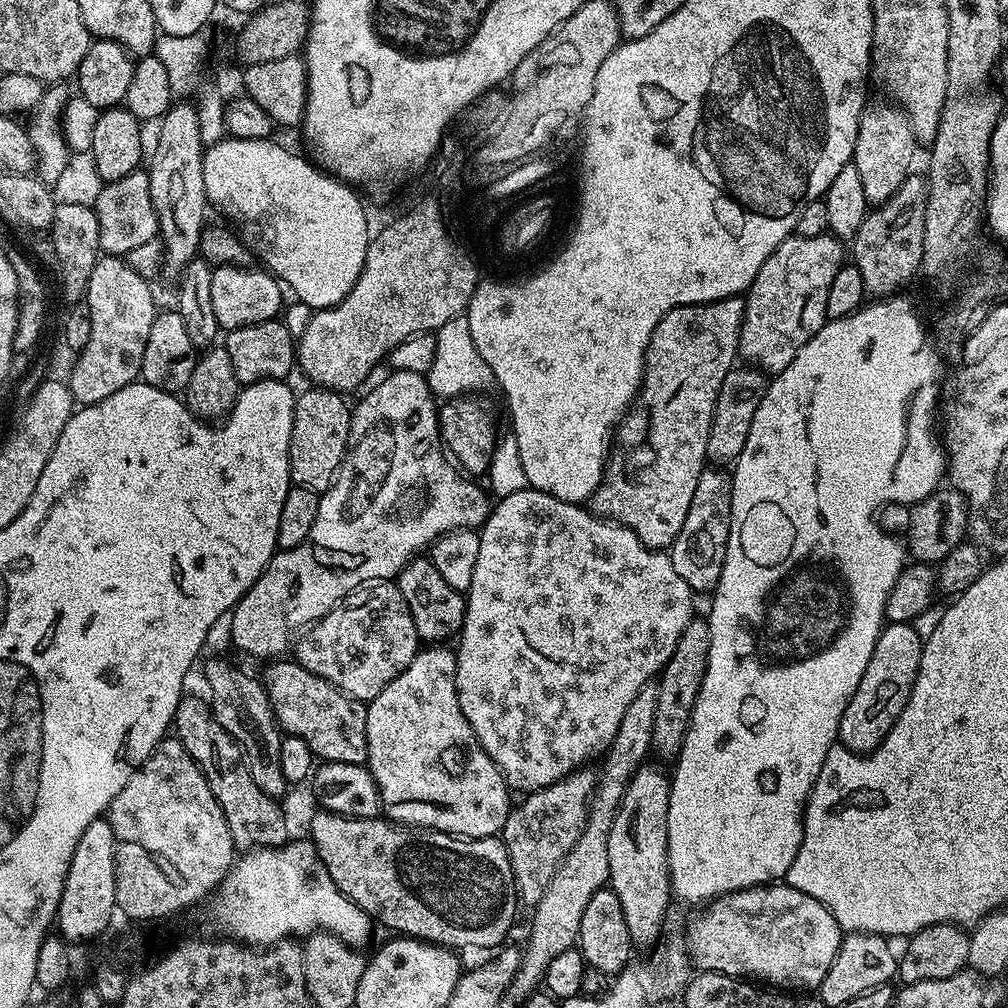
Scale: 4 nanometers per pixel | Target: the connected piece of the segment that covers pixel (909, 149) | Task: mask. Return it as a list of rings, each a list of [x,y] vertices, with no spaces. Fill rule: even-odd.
[[[895,103],[872,104],[865,107],[860,125],[858,138],[852,151],[851,163],[856,165],[858,174],[862,177],[862,190],[866,193],[869,205],[885,204],[902,186],[904,179],[913,171],[912,159],[916,156],[918,141],[912,133],[912,123],[903,107]]]

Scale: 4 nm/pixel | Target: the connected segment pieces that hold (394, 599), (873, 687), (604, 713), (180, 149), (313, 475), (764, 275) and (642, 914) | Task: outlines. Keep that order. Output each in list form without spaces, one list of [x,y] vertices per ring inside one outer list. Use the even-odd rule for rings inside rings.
[[[376,582],[351,593],[343,604],[317,620],[303,636],[304,641],[294,653],[299,664],[310,670],[310,674],[330,682],[339,692],[361,702],[382,694],[382,690],[414,662],[422,647],[410,606],[392,582]]]
[[[885,623],[874,654],[870,654],[870,662],[866,662],[866,674],[862,674],[862,682],[858,682],[858,690],[854,690],[840,719],[839,743],[857,754],[867,754],[883,742],[910,698],[923,649],[924,641],[915,623]]]
[[[527,487],[509,496],[499,497],[479,533],[480,546],[478,562],[474,564],[474,582],[466,593],[464,627],[458,633],[460,648],[455,649],[458,702],[482,750],[490,754],[509,785],[515,791],[517,788],[520,794],[537,792],[565,780],[577,768],[585,767],[591,756],[596,756],[599,752],[600,755],[607,753],[611,748],[618,734],[618,726],[622,726],[626,706],[634,702],[642,686],[653,683],[663,672],[666,662],[670,662],[670,654],[674,654],[674,646],[678,646],[678,638],[682,638],[682,632],[694,618],[694,593],[674,570],[674,562],[667,551],[647,548],[638,538],[638,534],[634,534],[626,526],[613,524],[587,507],[562,502],[536,488]]]
[[[173,103],[172,107],[159,121],[160,133],[156,136],[156,149],[151,149],[152,168],[147,169],[150,192],[154,202],[154,210],[160,219],[159,235],[164,242],[164,259],[166,268],[176,274],[183,273],[191,260],[197,259],[200,247],[200,233],[206,227],[204,211],[209,211],[208,195],[206,194],[206,182],[202,178],[202,166],[206,145],[199,134],[199,114],[195,107],[188,104]]]
[[[319,386],[309,387],[309,392],[299,393],[294,406],[294,430],[290,438],[290,474],[298,489],[309,488],[323,494],[331,488],[344,457],[348,455],[352,439],[352,408],[338,392]]]
[[[831,234],[814,238],[787,236],[778,250],[762,262],[762,270],[758,270],[756,281],[746,293],[744,321],[740,327],[743,359],[745,356],[749,365],[768,374],[786,370],[786,366],[794,362],[794,354],[798,354],[828,320],[826,294],[830,294],[834,274],[838,274],[845,263],[845,245]]]
[[[652,762],[641,764],[632,774],[630,782],[624,786],[624,797],[616,811],[614,822],[608,835],[608,853],[610,870],[608,884],[612,892],[618,894],[622,902],[622,912],[626,914],[626,926],[630,929],[633,945],[652,944],[664,928],[664,919],[668,916],[668,903],[673,903],[672,871],[668,865],[668,799],[670,798],[670,776],[666,771],[655,768]]]

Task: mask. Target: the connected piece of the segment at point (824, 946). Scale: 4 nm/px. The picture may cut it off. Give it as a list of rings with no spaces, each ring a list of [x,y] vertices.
[[[773,882],[759,888],[727,892],[724,896],[717,896],[704,910],[701,916],[696,916],[689,922],[688,944],[686,943],[691,963],[701,972],[721,972],[737,978],[755,978],[757,981],[767,982],[776,990],[816,990],[826,978],[830,966],[834,966],[834,958],[842,939],[842,930],[834,914],[830,914],[830,910],[826,910],[826,906],[818,902],[818,898],[810,898],[810,894],[802,894],[802,890],[789,888],[787,883]]]

